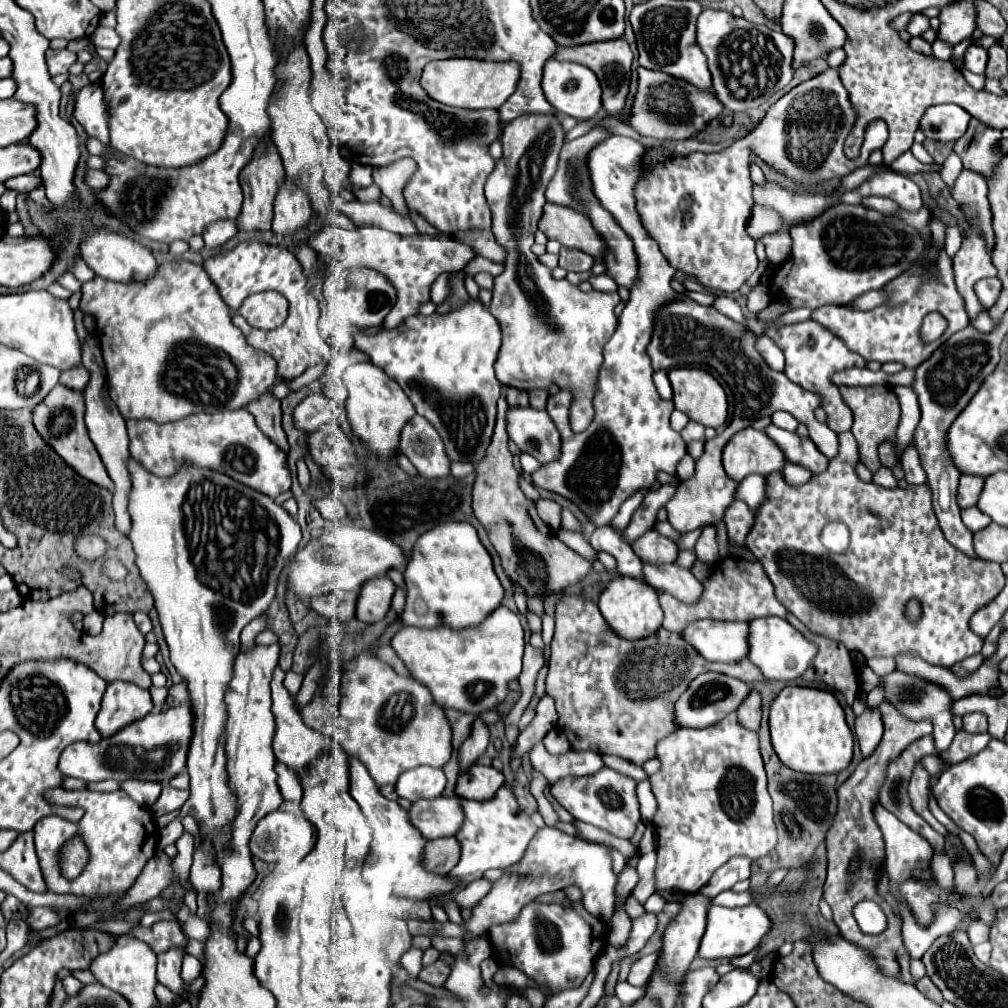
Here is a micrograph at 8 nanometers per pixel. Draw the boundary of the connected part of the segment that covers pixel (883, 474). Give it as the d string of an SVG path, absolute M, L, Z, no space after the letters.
M880 468L880 470L874 474L872 482L880 484L880 486L886 486L886 488L894 488L894 486L898 486L898 480L894 478L892 470L888 470L888 468Z

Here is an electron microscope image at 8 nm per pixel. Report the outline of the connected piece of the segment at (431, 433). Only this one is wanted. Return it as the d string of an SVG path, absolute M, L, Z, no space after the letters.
M414 416L400 436L402 454L414 464L420 476L428 480L450 476L450 458L434 426L422 416Z

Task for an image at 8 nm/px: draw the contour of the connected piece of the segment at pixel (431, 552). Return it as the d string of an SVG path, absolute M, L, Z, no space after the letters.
M446 522L434 526L430 532L424 532L416 540L414 550L408 556L404 582L406 582L406 606L398 616L398 622L402 626L418 626L418 628L434 628L438 624L448 624L452 628L474 626L482 622L494 608L498 608L504 596L500 580L492 568L492 558L478 540L476 528L468 522Z

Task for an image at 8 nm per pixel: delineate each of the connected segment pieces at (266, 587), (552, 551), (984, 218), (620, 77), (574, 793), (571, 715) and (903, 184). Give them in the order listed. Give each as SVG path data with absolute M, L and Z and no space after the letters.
M130 458L130 514L132 514L132 532L130 540L136 552L136 566L140 568L142 580L148 584L158 618L162 624L164 638L170 648L170 662L176 672L188 684L188 696L192 706L192 742L188 748L186 768L190 774L190 798L180 808L178 818L161 829L158 834L157 849L176 843L183 834L182 819L194 816L200 826L200 846L194 852L194 864L190 868L190 880L196 886L198 911L200 918L209 921L209 905L206 892L216 892L222 888L222 868L216 864L218 852L230 846L230 826L238 816L238 796L230 786L230 776L226 770L226 688L234 674L234 660L240 652L240 632L248 622L258 618L274 598L278 576L292 556L298 550L302 532L298 522L272 498L260 494L236 480L230 480L226 474L184 468L178 476L156 478L150 472Z
M502 386L492 442L486 450L486 456L476 464L478 476L474 482L474 514L480 520L480 524L488 530L490 542L502 560L508 580L514 586L522 586L526 596L540 594L546 600L550 594L560 594L562 590L566 590L566 588L578 584L582 578L586 578L590 574L592 564L586 558L582 558L580 554L576 554L572 548L568 548L564 542L558 540L556 532L540 520L540 516L536 512L536 502L530 500L518 484L520 474L514 470L512 454L508 450L506 390L508 390L508 386Z
M964 168L960 172L956 186L952 190L952 194L958 202L962 202L962 200L974 202L974 206L978 208L978 218L980 218L978 224L982 224L982 228L986 228L986 242L990 244L990 250L992 250L994 236L992 236L992 228L990 228L992 220L990 220L990 204L986 200L986 192L988 192L986 178L974 170L968 170L968 168Z
M624 38L620 40L608 40L602 44L584 44L582 48L560 48L554 58L558 60L570 60L588 66L590 70L596 72L600 86L602 86L602 110L606 112L608 118L620 118L620 112L626 104L628 88L630 88L630 78L632 78L632 50Z
M602 768L596 774L578 778L578 776L566 776L550 786L552 796L558 800L562 808L566 808L570 814L574 814L576 820L590 822L596 828L602 828L610 832L616 838L630 840L636 824L640 820L638 800L636 800L636 782L624 774L618 774L612 768Z
M560 596L556 606L556 632L552 640L552 658L546 676L546 694L554 698L558 710L558 730L562 730L574 750L592 750L596 754L614 754L626 758L634 764L642 764L648 758L654 758L654 746L662 736L676 730L674 724L674 700L686 690L686 684L694 676L706 672L706 660L702 660L694 648L686 646L680 634L666 632L664 628L658 634L628 642L610 632L610 626L602 618L596 604L584 596Z
M880 170L872 174L870 180L862 182L858 188L842 192L838 200L846 204L858 205L861 204L864 196L872 196L872 194L892 198L898 206L906 208L908 212L916 212L922 208L922 194L918 184L894 170Z

